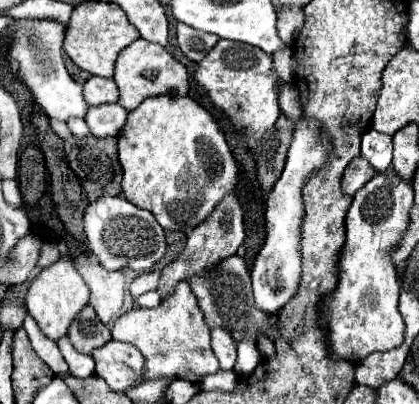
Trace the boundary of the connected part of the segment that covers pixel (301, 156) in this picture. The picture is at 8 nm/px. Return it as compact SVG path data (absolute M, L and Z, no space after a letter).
M302 118L292 134L288 148L288 160L280 180L268 196L266 204L266 242L258 252L252 266L252 288L254 304L264 314L276 314L298 290L300 284L300 224L302 224L302 184L310 174L320 170L328 162L330 138L320 130L316 120Z

